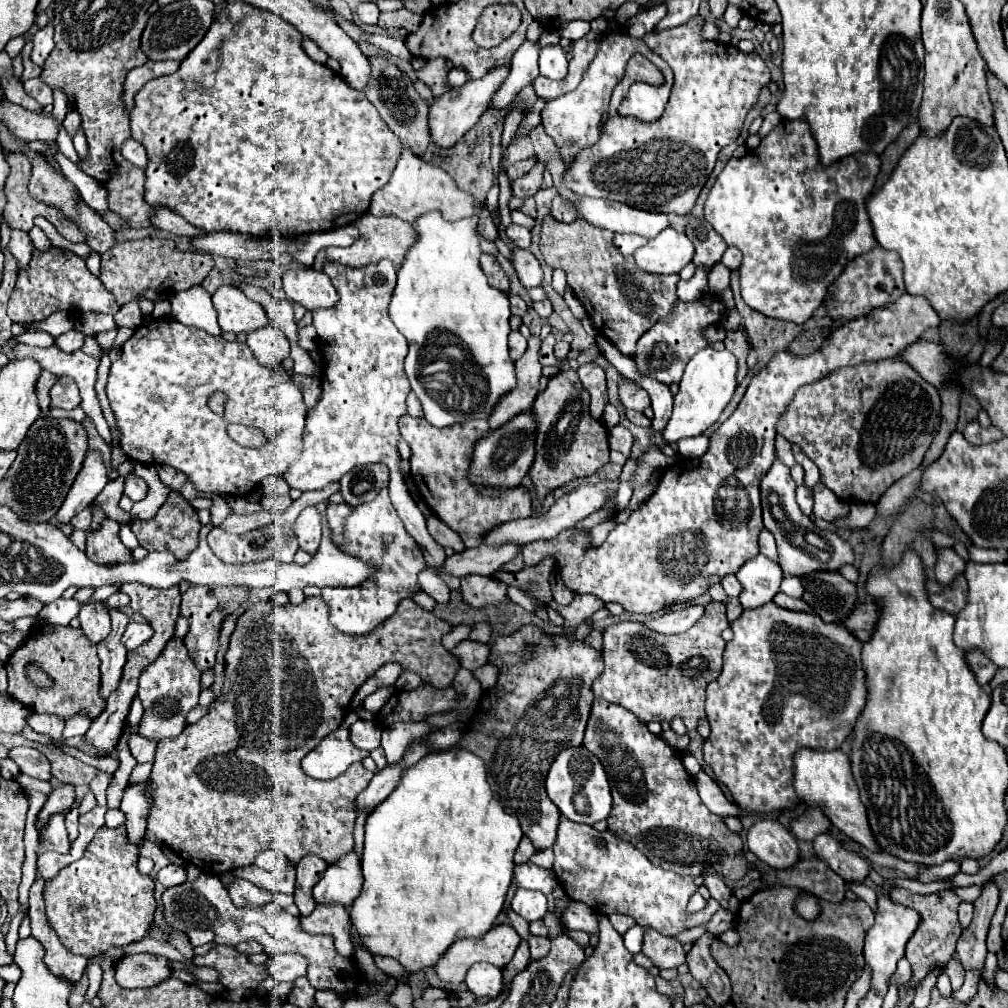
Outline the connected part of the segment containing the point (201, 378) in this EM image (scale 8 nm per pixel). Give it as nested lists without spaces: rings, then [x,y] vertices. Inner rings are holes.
[[[159,318],[159,320],[153,320],[153,322],[147,322],[147,324],[141,324],[133,336],[123,344],[121,348],[121,358],[117,362],[111,364],[111,370],[109,370],[109,380],[107,380],[107,398],[109,398],[109,404],[111,404],[111,410],[115,414],[115,422],[117,422],[117,428],[121,432],[121,448],[125,450],[127,456],[131,456],[133,460],[137,462],[145,462],[145,464],[167,464],[167,466],[173,466],[175,470],[187,474],[187,478],[191,480],[191,484],[199,490],[199,492],[215,492],[215,494],[227,494],[227,496],[243,496],[245,492],[253,490],[259,482],[263,482],[267,476],[271,474],[283,474],[301,454],[301,432],[303,432],[303,424],[305,424],[305,414],[307,414],[307,408],[305,408],[305,402],[303,402],[303,394],[301,390],[293,384],[291,380],[291,374],[289,372],[279,372],[279,370],[269,370],[269,368],[263,368],[257,358],[253,358],[253,352],[249,350],[249,346],[245,342],[227,342],[223,338],[215,338],[199,328],[193,328],[193,326],[185,326],[181,322],[177,322],[175,318]],[[215,390],[221,390],[227,394],[227,404],[225,404],[225,412],[219,416],[219,414],[213,414],[207,406],[207,398],[215,392]],[[229,424],[245,424],[245,426],[255,426],[255,428],[261,428],[265,434],[267,434],[267,444],[263,448],[245,448],[245,446],[239,446],[229,434],[227,434],[227,426]]]

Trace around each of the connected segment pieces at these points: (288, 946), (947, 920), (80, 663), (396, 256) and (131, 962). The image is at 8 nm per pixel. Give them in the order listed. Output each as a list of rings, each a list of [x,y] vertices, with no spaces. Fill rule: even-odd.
[[[201,874],[195,880],[187,880],[181,886],[167,888],[161,898],[163,916],[173,930],[213,930],[217,944],[237,946],[245,940],[257,940],[265,946],[267,956],[277,956],[285,952],[299,952],[309,960],[307,978],[317,990],[333,990],[339,998],[355,998],[357,968],[351,960],[341,958],[335,952],[333,938],[329,936],[311,936],[299,928],[299,918],[287,914],[277,902],[267,902],[265,906],[233,906],[233,900],[227,894],[227,888],[213,874]]]
[[[893,888],[891,898],[897,904],[903,904],[903,906],[917,910],[921,916],[921,922],[919,922],[915,934],[911,936],[911,940],[907,942],[907,950],[905,950],[905,956],[913,966],[911,984],[917,984],[925,978],[925,974],[931,970],[931,966],[935,962],[949,962],[953,958],[955,942],[961,936],[961,926],[957,920],[957,908],[959,908],[961,900],[957,898],[957,894],[953,890],[941,890],[935,894],[923,896],[923,894],[915,894],[911,890],[903,890],[903,888]]]
[[[55,626],[49,632],[45,632],[43,628],[35,628],[29,634],[29,638],[11,654],[5,668],[7,668],[7,680],[9,680],[7,690],[21,690],[21,702],[39,714],[57,714],[67,720],[73,714],[87,710],[87,714],[95,718],[105,708],[105,702],[99,698],[97,646],[93,646],[93,642],[85,638],[81,628]],[[29,662],[39,664],[55,680],[53,688],[39,690],[25,678],[25,666]]]
[[[367,212],[363,214],[359,220],[356,220],[357,227],[361,230],[361,238],[349,246],[349,248],[327,248],[327,260],[335,260],[335,262],[341,262],[341,264],[347,264],[347,266],[355,266],[355,268],[361,268],[361,266],[367,266],[367,264],[373,264],[373,262],[379,262],[381,258],[387,258],[395,264],[395,268],[401,266],[403,262],[403,256],[407,252],[407,248],[411,246],[413,242],[413,226],[401,218],[395,218],[395,216],[373,216],[373,214]]]
[[[149,952],[123,956],[115,964],[115,980],[121,988],[151,988],[169,976],[169,960]]]

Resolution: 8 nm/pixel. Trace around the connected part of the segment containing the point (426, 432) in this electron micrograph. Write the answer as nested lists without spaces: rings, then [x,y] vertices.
[[[405,414],[399,418],[399,428],[403,440],[411,446],[411,474],[415,476],[415,482],[419,482],[427,506],[449,528],[461,534],[465,548],[475,548],[481,534],[485,534],[493,526],[517,518],[527,518],[531,514],[531,494],[525,486],[517,486],[501,494],[489,490],[477,492],[467,480],[469,462],[473,456],[473,442],[489,430],[487,420],[469,420],[463,424],[435,428],[429,426],[425,418],[413,418]]]

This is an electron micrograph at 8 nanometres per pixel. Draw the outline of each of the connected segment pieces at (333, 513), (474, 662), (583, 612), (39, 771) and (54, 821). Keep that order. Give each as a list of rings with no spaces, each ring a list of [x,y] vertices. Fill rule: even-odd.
[[[329,504],[327,506],[327,522],[329,522],[329,534],[331,534],[331,542],[339,548],[343,542],[343,528],[345,528],[345,520],[347,516],[353,512],[351,506],[343,504]]]
[[[463,640],[459,642],[451,654],[455,654],[461,662],[463,668],[467,670],[477,670],[479,666],[489,662],[489,654],[491,654],[491,644],[483,644],[483,642],[473,642],[473,640]]]
[[[576,594],[572,603],[568,606],[558,605],[554,600],[550,602],[550,606],[564,619],[564,626],[566,627],[567,632],[563,635],[566,638],[576,638],[575,630],[577,627],[589,616],[600,608],[603,608],[604,605],[603,601],[590,594]]]
[[[31,746],[11,748],[9,758],[27,776],[33,776],[33,778],[39,778],[39,780],[49,780],[49,776],[51,776],[51,764],[49,764],[47,756],[37,748],[31,748]]]
[[[63,810],[61,814],[53,814],[53,818],[49,818],[49,822],[45,824],[45,830],[39,830],[39,844],[43,850],[53,850],[61,854],[69,852],[71,842],[65,828],[65,814],[67,810]]]

